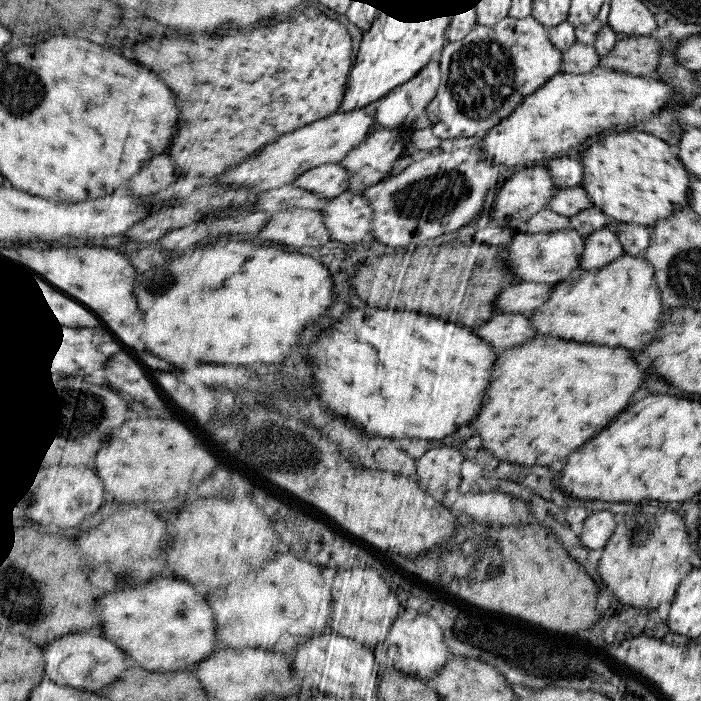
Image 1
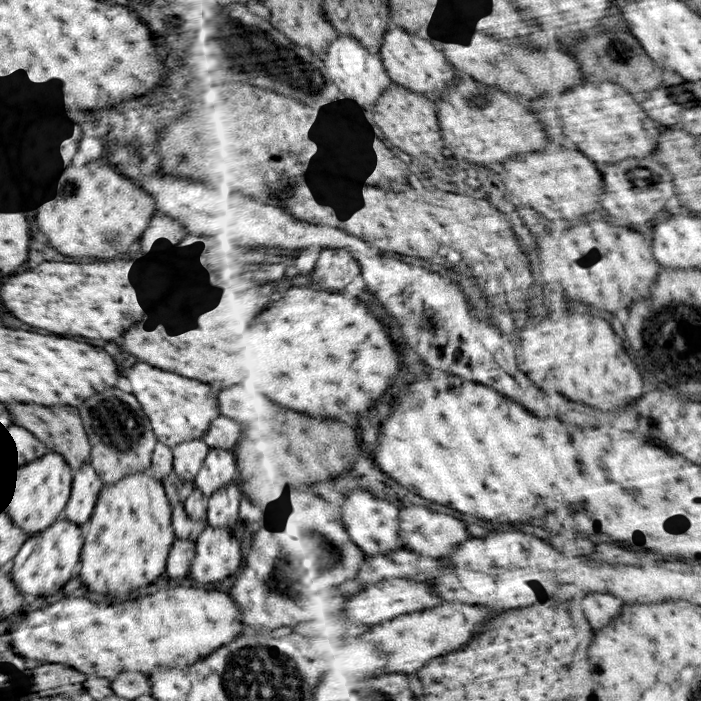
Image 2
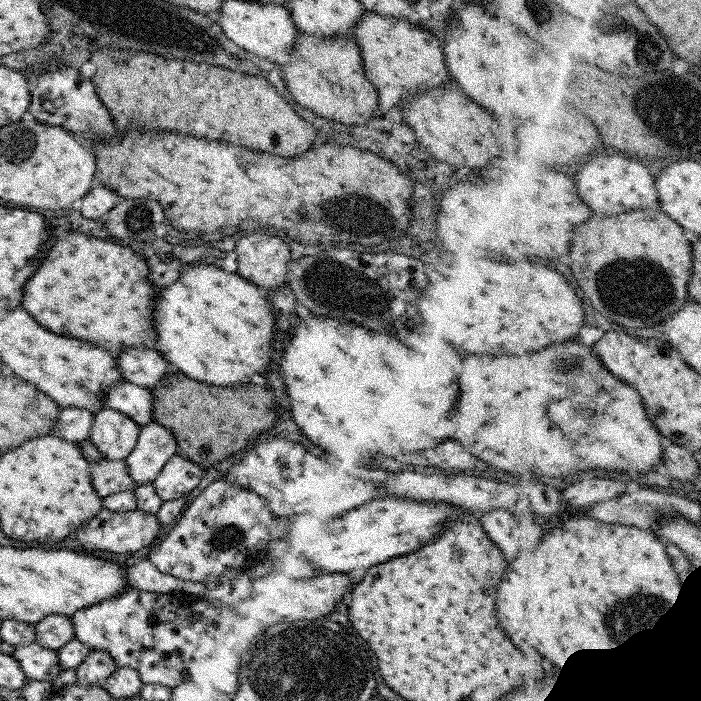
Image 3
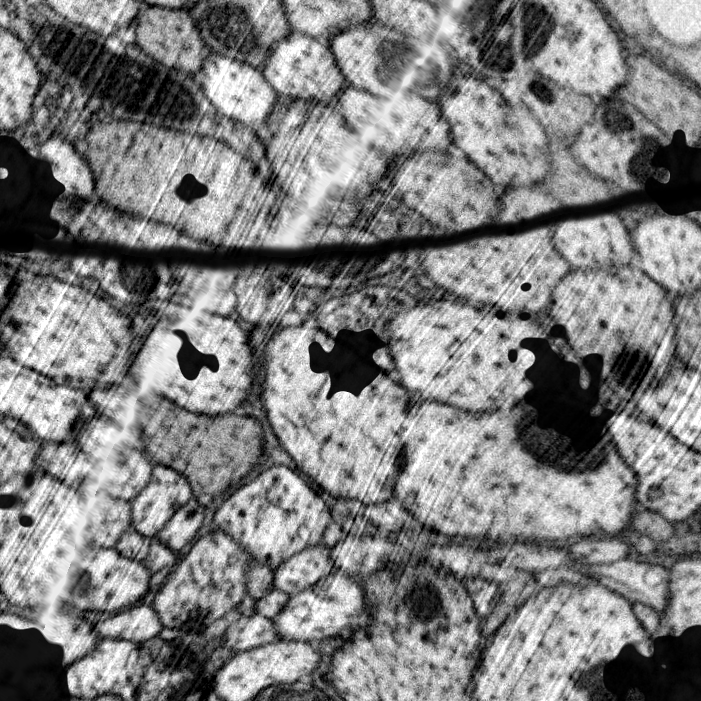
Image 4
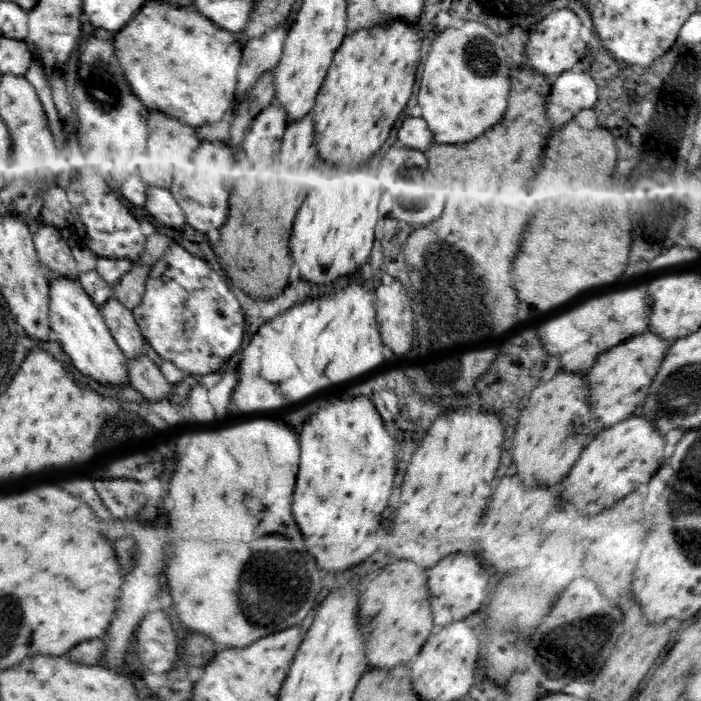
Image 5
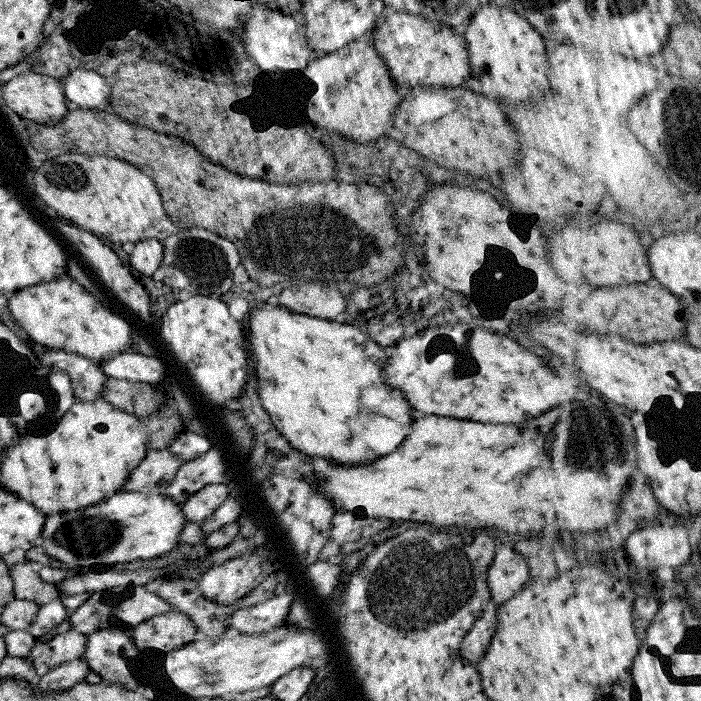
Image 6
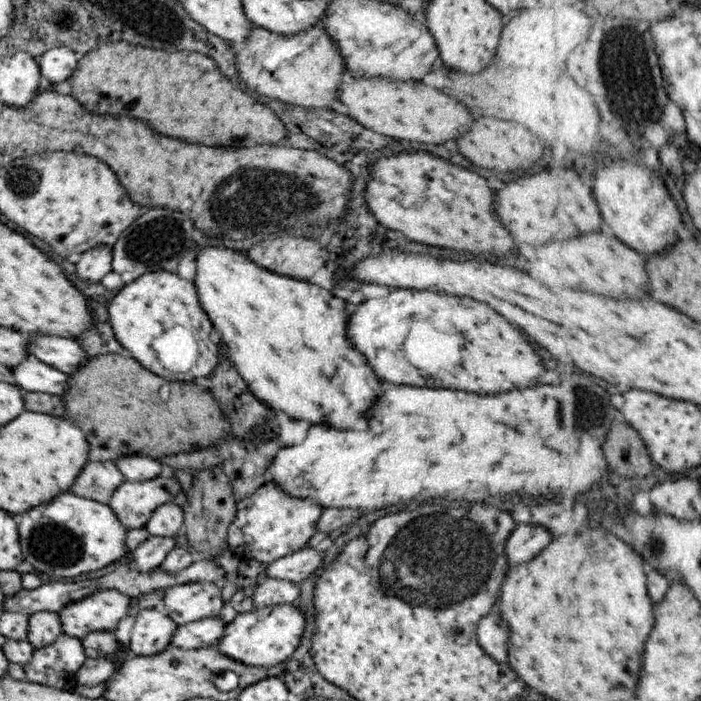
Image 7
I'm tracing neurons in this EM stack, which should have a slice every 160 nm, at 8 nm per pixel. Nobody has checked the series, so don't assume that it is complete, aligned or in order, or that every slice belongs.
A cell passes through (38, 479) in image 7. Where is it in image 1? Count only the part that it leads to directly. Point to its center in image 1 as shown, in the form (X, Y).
(629, 178)

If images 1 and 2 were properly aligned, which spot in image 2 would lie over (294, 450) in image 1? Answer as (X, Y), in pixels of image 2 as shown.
(477, 301)

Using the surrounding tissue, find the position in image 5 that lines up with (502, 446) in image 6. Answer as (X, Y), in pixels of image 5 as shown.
(268, 486)

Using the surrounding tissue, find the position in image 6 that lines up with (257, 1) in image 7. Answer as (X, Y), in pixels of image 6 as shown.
(295, 20)

